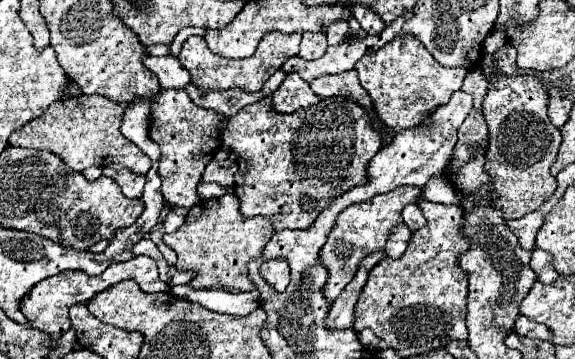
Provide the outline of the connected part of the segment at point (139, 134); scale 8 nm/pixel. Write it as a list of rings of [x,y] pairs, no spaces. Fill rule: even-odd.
[[[136,97],[132,101],[132,107],[126,109],[120,129],[126,139],[134,141],[150,157],[150,161],[156,163],[160,159],[160,151],[158,145],[148,135],[148,125],[150,125],[150,99]]]

